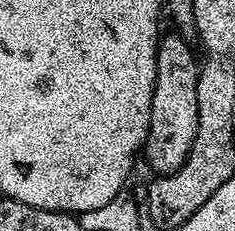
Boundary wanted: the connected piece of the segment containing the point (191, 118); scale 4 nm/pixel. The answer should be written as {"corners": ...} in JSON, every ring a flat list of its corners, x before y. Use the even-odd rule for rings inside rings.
{"corners":[[181,34,162,35,157,41,157,73,151,98,151,122,143,149,143,160,154,168,157,176,170,176,183,166,197,137,199,126,199,56,193,53]]}

